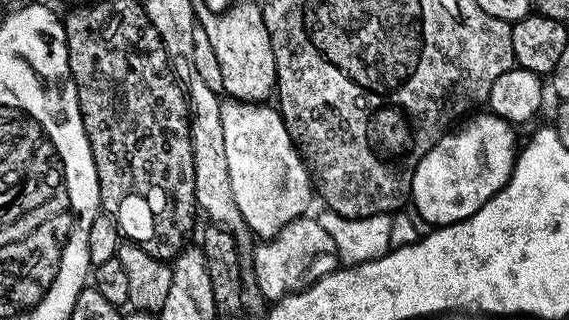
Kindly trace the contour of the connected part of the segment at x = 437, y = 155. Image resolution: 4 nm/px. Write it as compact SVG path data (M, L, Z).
M478 112L467 117L457 129L444 135L418 161L418 166L414 169L412 184L410 185L412 204L419 210L424 220L430 221L434 228L451 226L454 222L462 222L466 218L471 218L488 199L496 196L496 192L500 192L506 187L506 181L510 178L510 173L514 171L514 159L516 157L515 127L496 114L482 113Z

